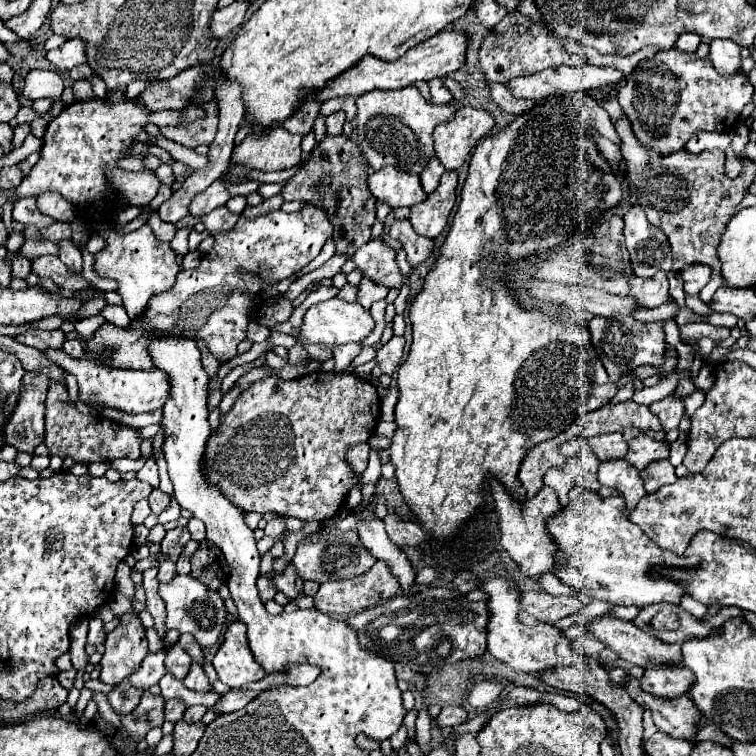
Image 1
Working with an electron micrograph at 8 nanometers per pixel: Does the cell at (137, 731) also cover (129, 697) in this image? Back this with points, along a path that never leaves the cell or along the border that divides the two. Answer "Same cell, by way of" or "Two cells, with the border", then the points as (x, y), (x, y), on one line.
Two cells, with the border (120, 717), (130, 715), (133, 712), (133, 709), (137, 708), (141, 695), (143, 694), (143, 690)

